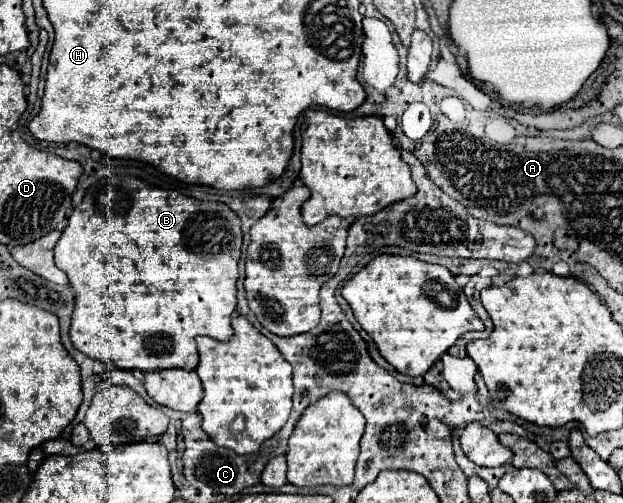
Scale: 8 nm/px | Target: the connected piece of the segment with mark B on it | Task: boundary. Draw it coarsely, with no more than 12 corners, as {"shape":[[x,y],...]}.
{"shape":[[101,179],[55,265],[73,345],[125,371],[229,341],[241,221]]}

